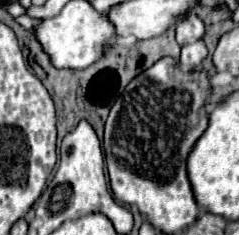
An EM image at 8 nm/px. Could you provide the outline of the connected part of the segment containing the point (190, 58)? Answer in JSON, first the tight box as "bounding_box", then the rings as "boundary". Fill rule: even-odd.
{"bounding_box":[181,40,207,68],"boundary":[[[201,40],[193,46],[181,48],[181,66],[185,66],[185,68],[199,68],[205,58],[207,58],[207,48]]]}

